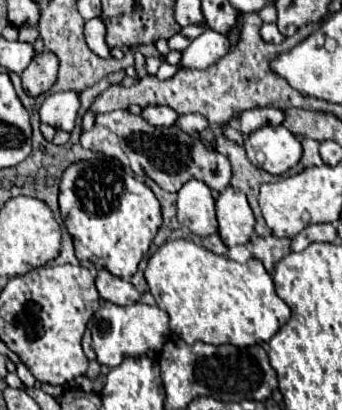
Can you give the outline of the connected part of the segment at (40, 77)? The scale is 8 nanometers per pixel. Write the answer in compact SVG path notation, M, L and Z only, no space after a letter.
M53 53L35 55L29 67L21 73L23 89L31 97L37 97L49 91L55 79L57 79L57 57L53 57Z

